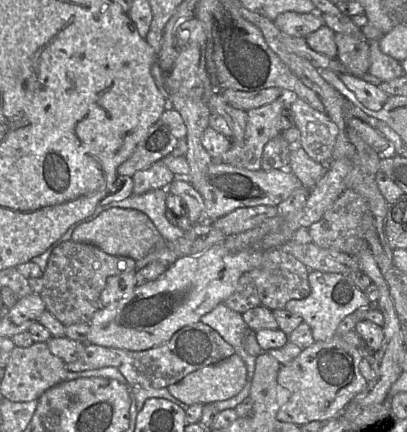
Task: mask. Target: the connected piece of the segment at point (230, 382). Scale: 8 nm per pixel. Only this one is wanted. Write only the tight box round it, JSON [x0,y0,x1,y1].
[167,353,247,406]

